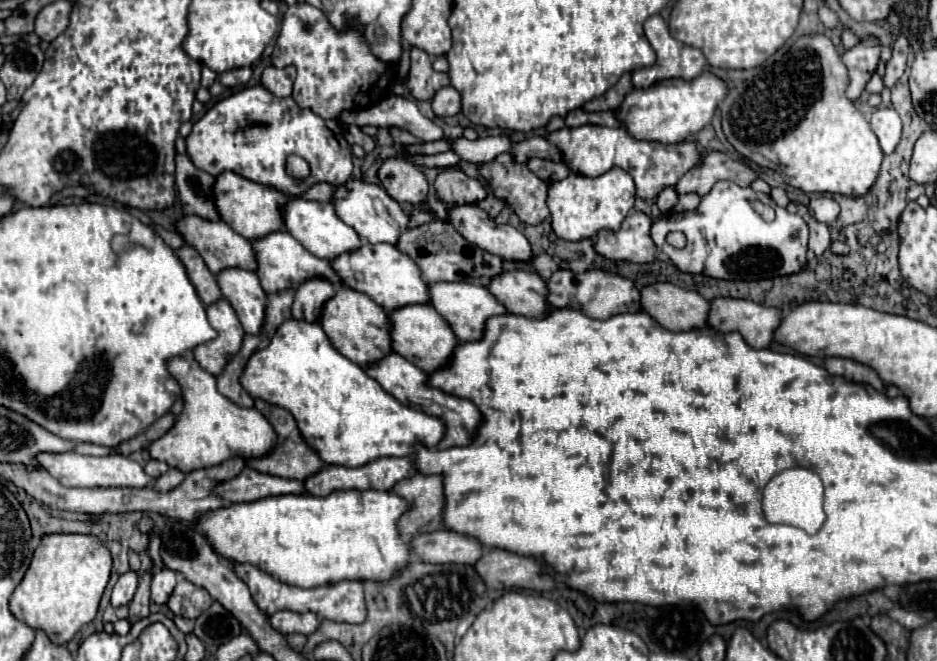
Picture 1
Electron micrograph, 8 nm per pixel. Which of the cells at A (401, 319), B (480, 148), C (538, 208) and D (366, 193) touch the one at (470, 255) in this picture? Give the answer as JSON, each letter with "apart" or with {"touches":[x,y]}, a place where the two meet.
{"A":"apart","B":"apart","C":"apart","D":{"touches":[401,235]}}

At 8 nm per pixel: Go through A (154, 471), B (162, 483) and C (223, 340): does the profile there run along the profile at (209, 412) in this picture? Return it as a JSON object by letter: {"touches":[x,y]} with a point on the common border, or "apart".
{"A":{"touches":[160,461]},"B":{"touches":[179,469]},"C":{"touches":[201,365]}}

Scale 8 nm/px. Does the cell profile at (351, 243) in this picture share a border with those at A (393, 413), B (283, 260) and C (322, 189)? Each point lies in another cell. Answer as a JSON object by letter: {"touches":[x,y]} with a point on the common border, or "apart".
{"A":"apart","B":{"touches":[303,246]},"C":{"touches":[315,200]}}

